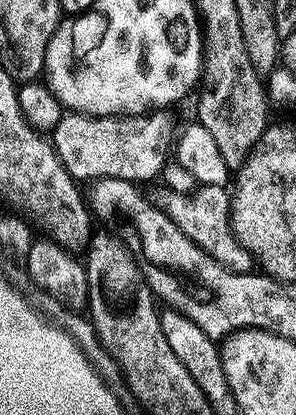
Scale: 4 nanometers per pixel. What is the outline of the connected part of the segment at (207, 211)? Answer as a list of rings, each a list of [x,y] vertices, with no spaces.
[[[200,185],[192,196],[179,195],[178,192],[172,191],[162,200],[162,206],[165,213],[214,261],[231,268],[232,271],[252,271],[254,260],[251,254],[236,239],[236,234],[232,231],[230,220],[230,195],[224,187],[218,185]]]

